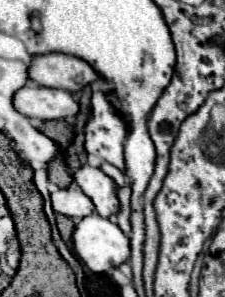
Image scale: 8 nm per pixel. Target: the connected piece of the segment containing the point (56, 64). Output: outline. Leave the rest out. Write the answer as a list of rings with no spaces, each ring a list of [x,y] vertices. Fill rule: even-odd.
[[[65,53],[33,57],[33,63],[29,65],[29,77],[43,87],[65,89],[69,93],[81,93],[83,87],[99,79],[87,61]]]

